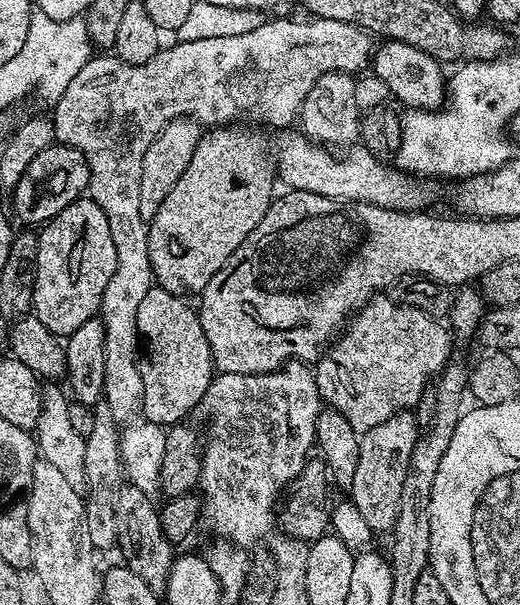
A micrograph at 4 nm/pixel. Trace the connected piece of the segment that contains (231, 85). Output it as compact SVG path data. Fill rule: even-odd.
M274 17L265 20L260 27L256 27L254 31L244 33L244 35L212 39L192 39L191 42L178 41L174 43L171 49L166 49L166 47L159 48L156 56L148 59L148 63L143 65L129 65L118 60L117 56L114 55L109 55L110 57L91 56L90 62L83 67L80 75L76 75L76 79L72 79L72 83L68 83L68 87L53 106L53 109L55 108L54 113L52 113L55 138L63 145L71 145L72 148L80 150L86 156L86 162L90 164L90 184L88 186L90 200L96 202L100 207L100 211L104 211L104 215L108 215L112 219L117 218L117 213L130 213L131 217L131 221L124 222L122 226L118 226L118 223L111 224L110 226L112 243L116 243L118 266L108 283L108 287L104 287L102 308L100 310L100 320L104 327L104 403L112 411L115 422L126 423L131 419L137 418L142 407L142 396L144 395L143 370L141 368L138 369L138 341L140 345L140 334L137 327L137 312L140 303L143 302L144 295L148 294L152 286L154 272L150 266L150 256L148 255L148 235L150 230L148 222L140 215L140 175L142 174L142 160L148 151L148 147L156 139L156 135L160 135L160 131L164 131L164 127L168 127L168 123L172 123L177 117L190 117L193 121L201 121L203 123L209 122L209 117L215 117L218 120L215 122L218 123L225 122L227 119L238 119L238 116L242 113L242 105L248 112L255 113L260 120L267 121L270 125L275 125L275 130L286 131L293 126L290 125L293 121L295 124L299 120L304 99L308 95L310 88L312 88L312 83L317 82L319 77L324 76L326 72L330 71L354 75L361 72L362 70L360 69L369 66L374 50L373 38L371 34L358 25L343 23L334 19L324 19L323 17L306 19L310 21L292 21L288 18Z

